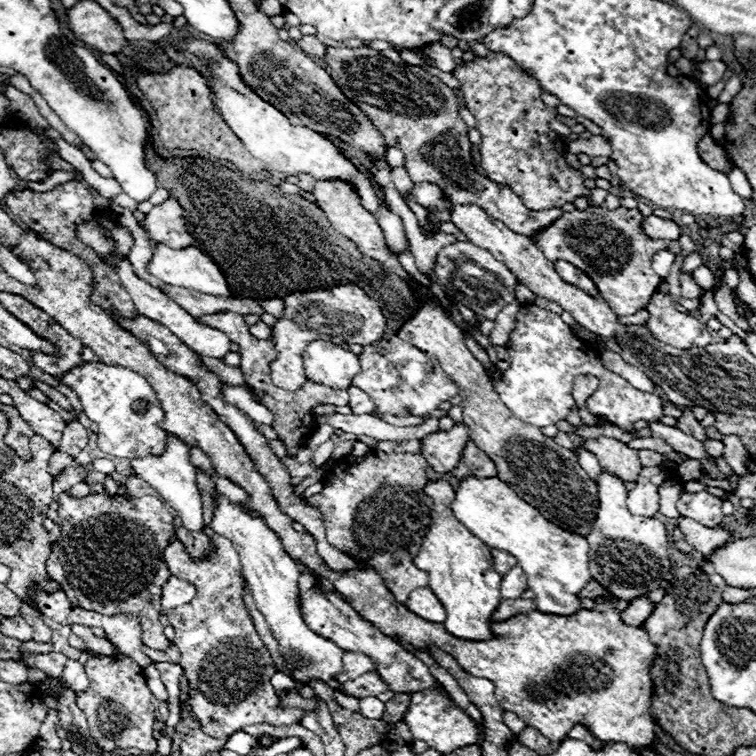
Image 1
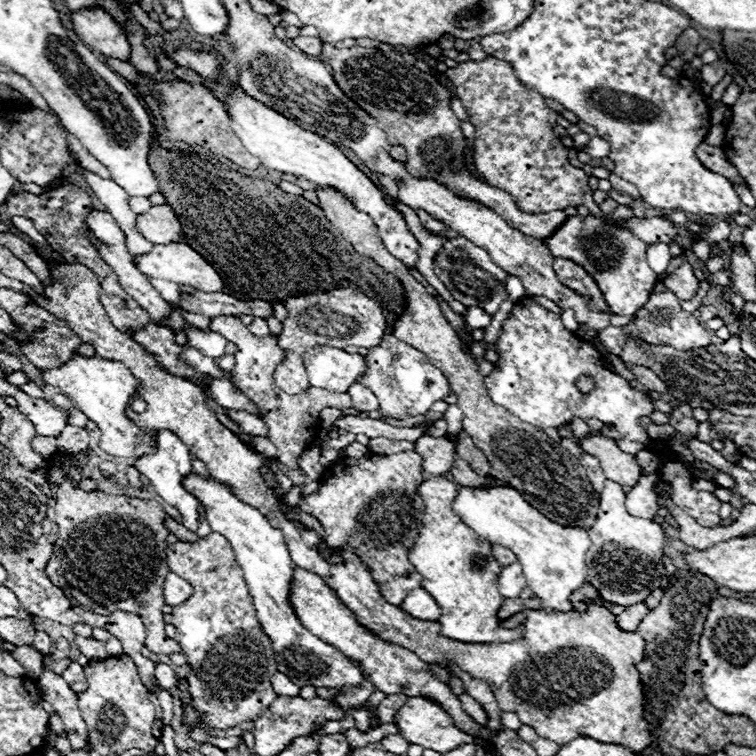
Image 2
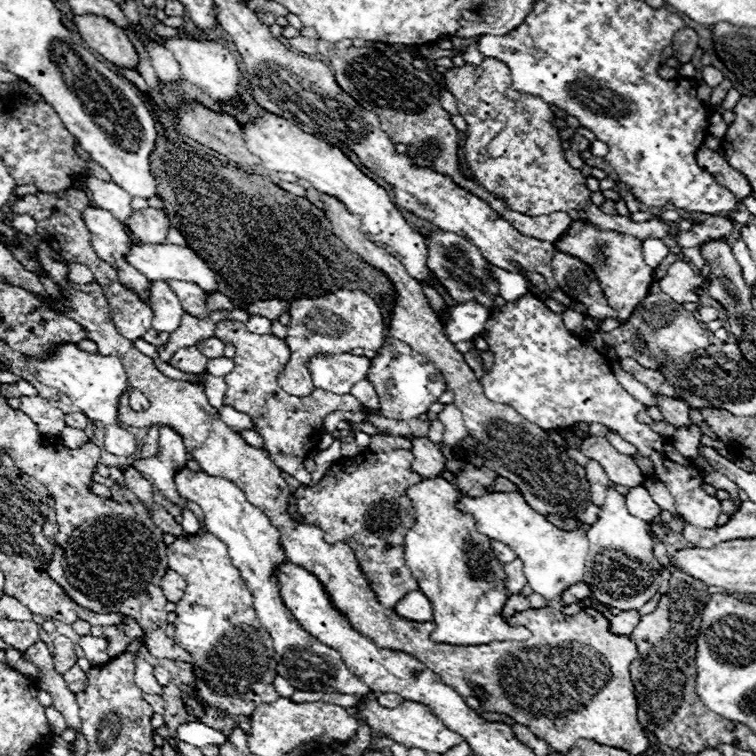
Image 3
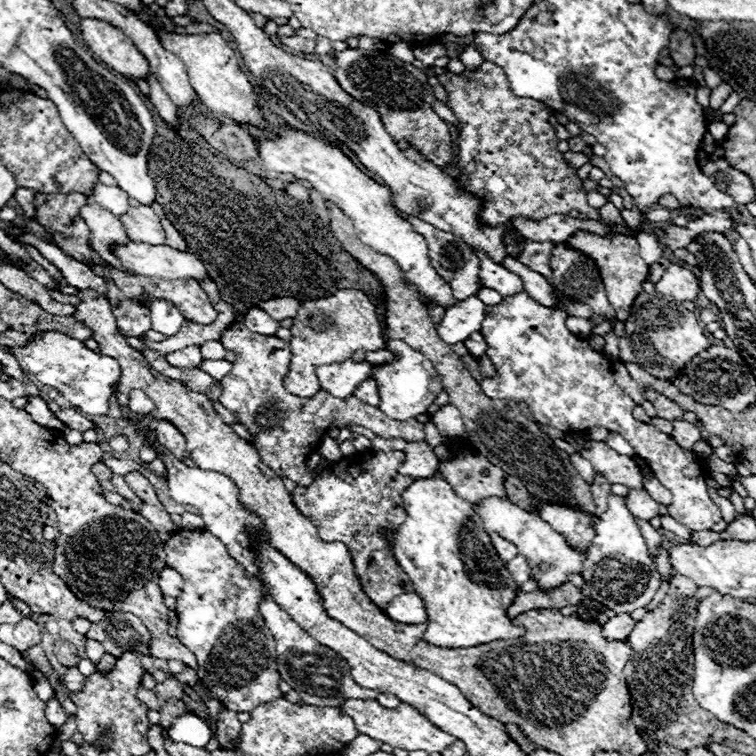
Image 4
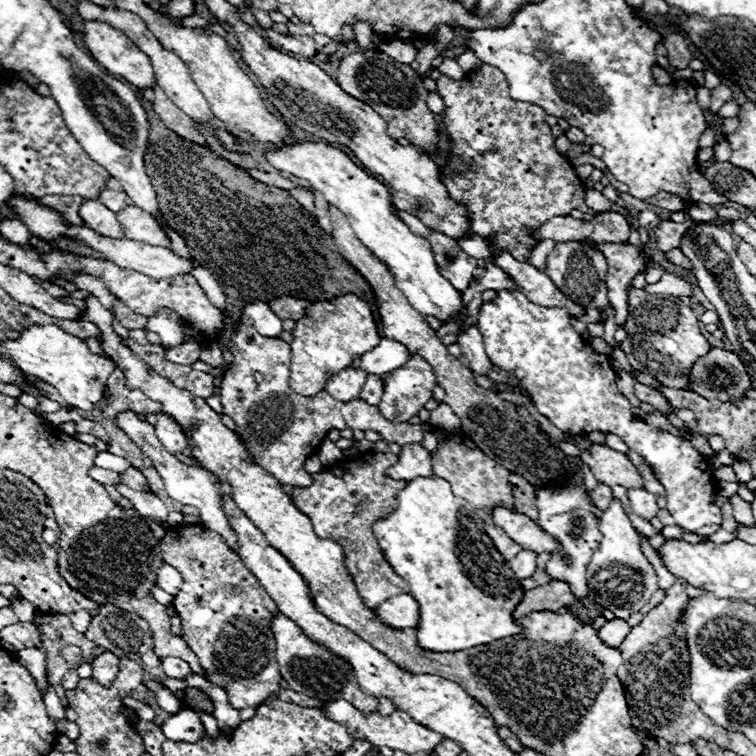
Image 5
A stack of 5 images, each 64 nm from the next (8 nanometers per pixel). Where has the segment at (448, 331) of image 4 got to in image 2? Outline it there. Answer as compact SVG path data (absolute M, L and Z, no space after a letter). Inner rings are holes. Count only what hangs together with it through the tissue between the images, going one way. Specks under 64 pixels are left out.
M466 308L466 312L462 314L466 330L478 330L478 328L486 328L486 324L490 324L490 316L482 310L482 308Z

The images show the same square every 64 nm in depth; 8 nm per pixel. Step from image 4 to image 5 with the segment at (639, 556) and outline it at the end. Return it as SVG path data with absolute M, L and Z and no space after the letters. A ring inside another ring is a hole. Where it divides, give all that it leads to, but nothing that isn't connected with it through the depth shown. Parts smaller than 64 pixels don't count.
M616 498L612 500L610 508L602 512L598 528L600 528L604 538L602 538L602 544L600 544L598 552L594 552L592 562L588 566L588 572L586 572L588 594L600 606L604 606L606 610L612 610L616 618L628 620L658 590L656 572L654 572L652 564L644 558L644 554L640 550L638 534L636 534L632 522L628 520L622 504Z

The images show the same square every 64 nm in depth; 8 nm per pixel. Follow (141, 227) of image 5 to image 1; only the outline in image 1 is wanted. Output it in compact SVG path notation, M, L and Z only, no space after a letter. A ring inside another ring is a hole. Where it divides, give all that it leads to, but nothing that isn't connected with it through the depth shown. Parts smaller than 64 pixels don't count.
M166 200L160 206L154 206L146 214L142 228L156 244L166 244L170 248L192 246L192 236L186 232L184 226L182 206L176 200Z

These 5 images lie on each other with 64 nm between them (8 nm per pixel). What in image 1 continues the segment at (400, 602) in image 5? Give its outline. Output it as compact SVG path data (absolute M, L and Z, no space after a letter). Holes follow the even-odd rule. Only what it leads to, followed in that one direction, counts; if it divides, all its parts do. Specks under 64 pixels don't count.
M416 588L416 590L408 596L408 600L404 602L404 606L406 606L412 614L416 614L416 616L428 620L428 622L438 622L438 624L442 624L444 618L446 618L446 616L444 616L444 606L442 606L440 600L434 596L434 592L428 590L428 588Z

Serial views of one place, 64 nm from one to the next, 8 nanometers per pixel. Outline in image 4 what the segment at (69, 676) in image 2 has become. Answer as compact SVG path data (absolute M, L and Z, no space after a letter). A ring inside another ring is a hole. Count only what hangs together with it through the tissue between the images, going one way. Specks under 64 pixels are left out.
M72 666L72 668L68 668L68 672L64 674L64 688L66 688L68 692L78 692L78 690L82 690L84 680L86 680L86 678L78 672L78 668Z

